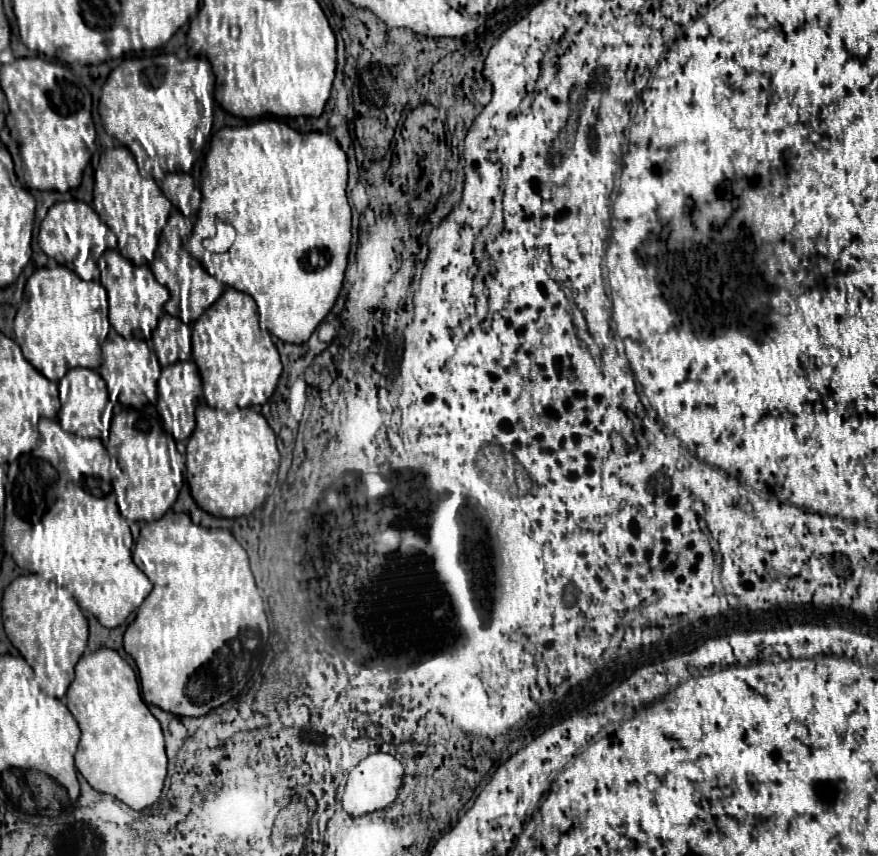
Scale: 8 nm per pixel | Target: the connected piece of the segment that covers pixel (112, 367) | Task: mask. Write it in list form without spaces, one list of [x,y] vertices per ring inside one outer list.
[[[111,331],[101,349],[103,349],[103,363],[99,367],[99,373],[107,383],[111,401],[117,401],[131,409],[141,409],[143,405],[156,404],[157,379],[161,373],[161,365],[157,361],[157,355],[147,347],[147,343],[135,339],[123,339],[119,333]]]

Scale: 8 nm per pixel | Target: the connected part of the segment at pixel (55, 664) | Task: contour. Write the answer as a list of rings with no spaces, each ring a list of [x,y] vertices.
[[[41,575],[17,577],[3,592],[2,619],[9,641],[35,671],[35,679],[43,693],[63,699],[89,639],[87,619],[73,595]]]

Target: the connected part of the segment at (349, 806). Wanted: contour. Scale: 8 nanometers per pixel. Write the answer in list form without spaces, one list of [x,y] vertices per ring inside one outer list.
[[[373,753],[349,773],[341,805],[351,817],[361,817],[373,811],[381,811],[397,799],[401,779],[403,779],[403,765],[399,759],[395,759],[391,753]]]

